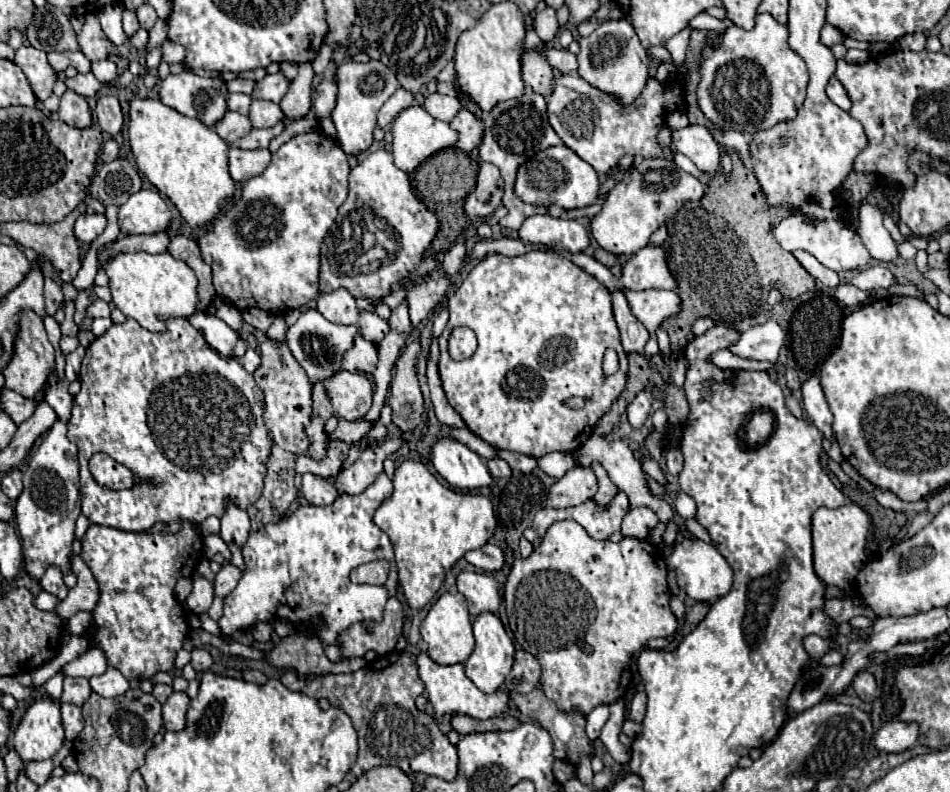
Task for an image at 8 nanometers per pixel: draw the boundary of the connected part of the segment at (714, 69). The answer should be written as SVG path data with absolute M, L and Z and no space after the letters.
M769 13L757 15L757 25L745 31L737 25L721 35L719 49L703 59L701 81L697 87L699 107L723 131L757 133L781 121L791 121L805 101L809 81L803 57L789 47L789 29Z

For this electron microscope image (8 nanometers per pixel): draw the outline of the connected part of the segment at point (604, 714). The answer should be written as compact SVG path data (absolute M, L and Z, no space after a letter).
M599 705L597 709L593 709L587 715L587 735L589 735L589 739L595 741L599 737L599 731L607 723L607 719L609 719L609 707L607 705Z

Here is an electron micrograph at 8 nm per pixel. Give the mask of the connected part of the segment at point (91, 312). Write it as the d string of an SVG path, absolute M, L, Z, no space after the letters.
M95 299L89 307L87 307L87 317L89 319L95 319L95 317L109 317L111 315L111 309L105 301L101 299Z

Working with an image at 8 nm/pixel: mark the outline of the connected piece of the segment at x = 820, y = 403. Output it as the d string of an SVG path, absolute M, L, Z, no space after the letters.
M817 375L809 377L809 381L803 385L803 409L811 419L811 423L823 433L823 437L833 441L833 431L831 431L833 415L829 411L829 405L821 391L821 383Z

